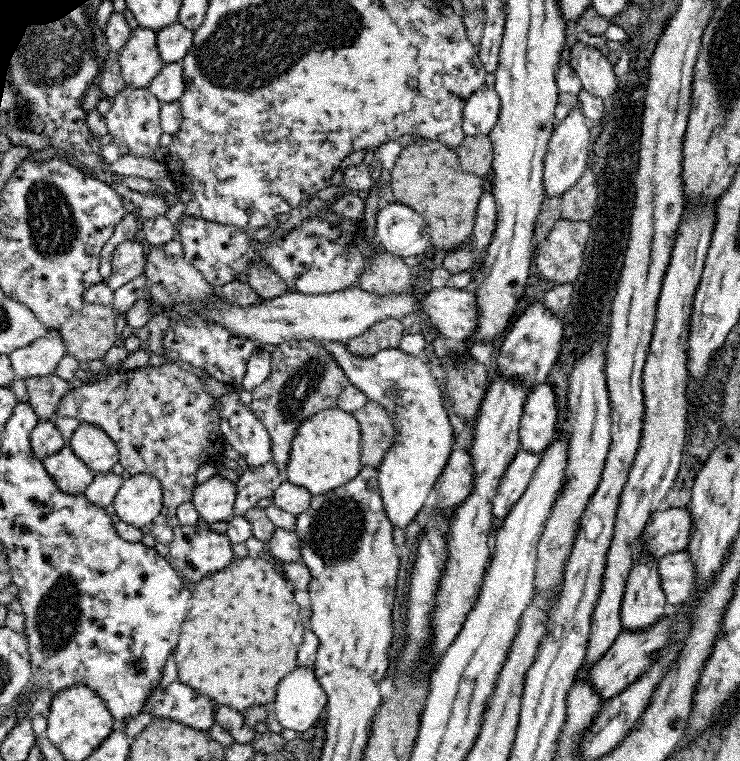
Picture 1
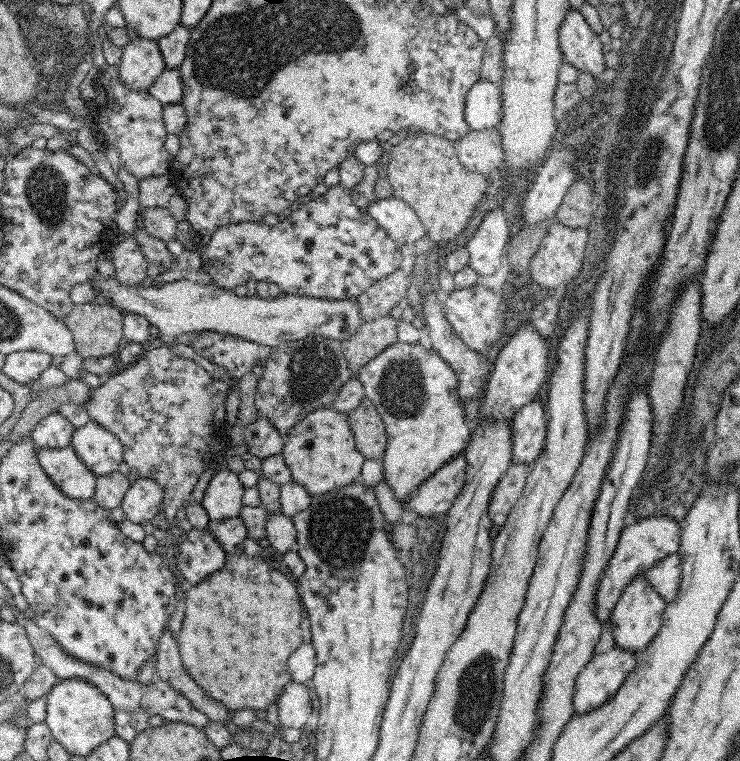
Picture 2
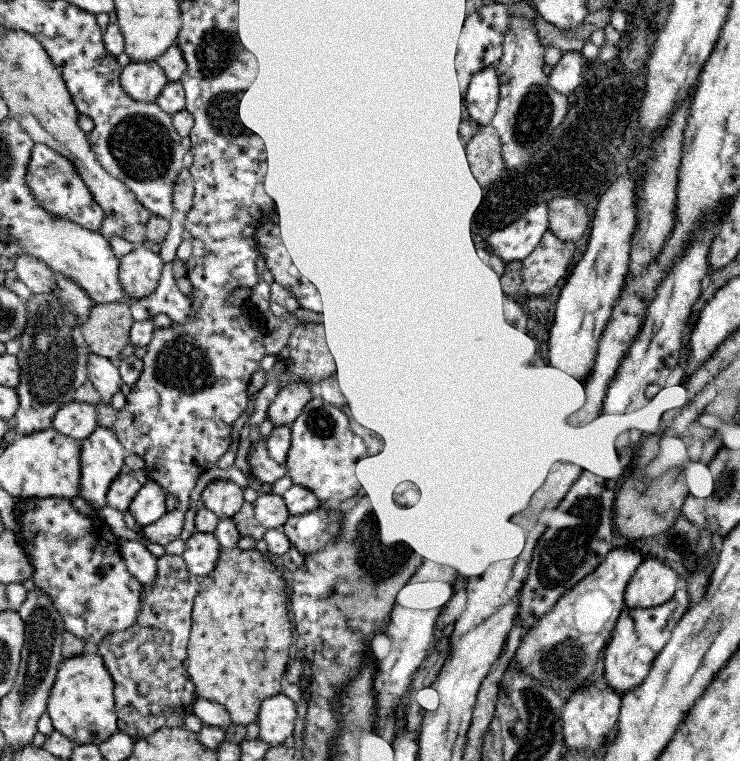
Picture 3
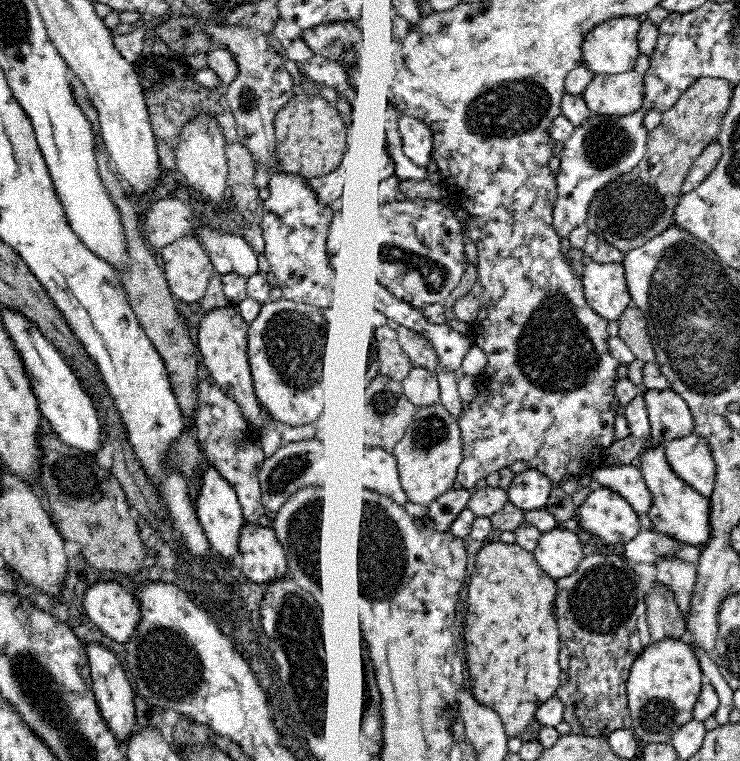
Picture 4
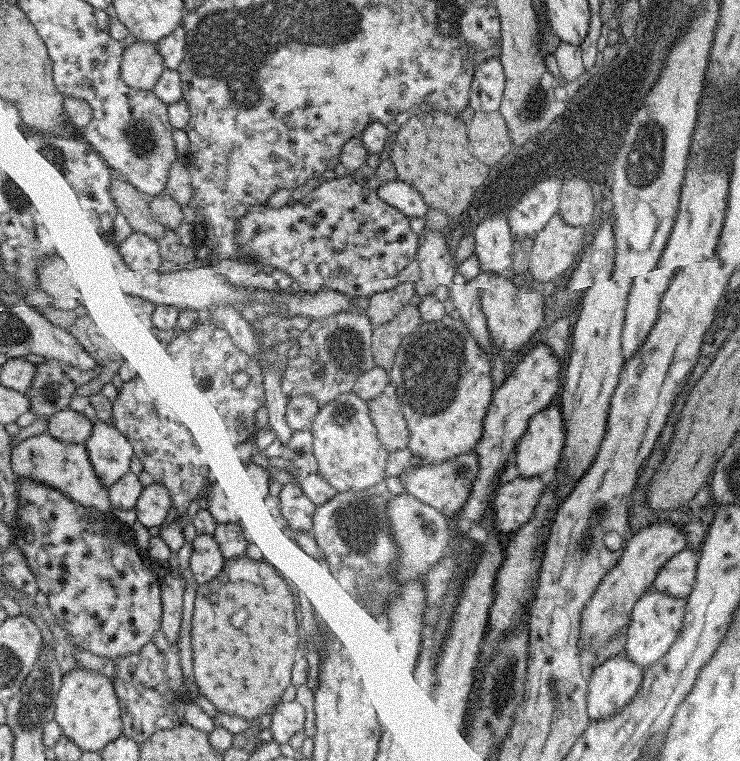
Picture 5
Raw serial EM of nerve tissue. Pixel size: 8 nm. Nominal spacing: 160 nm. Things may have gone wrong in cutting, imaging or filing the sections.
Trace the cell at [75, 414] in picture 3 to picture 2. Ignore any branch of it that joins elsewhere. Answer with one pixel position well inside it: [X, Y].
[56, 432]

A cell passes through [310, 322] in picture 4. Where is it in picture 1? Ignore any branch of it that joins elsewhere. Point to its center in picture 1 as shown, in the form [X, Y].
[417, 455]

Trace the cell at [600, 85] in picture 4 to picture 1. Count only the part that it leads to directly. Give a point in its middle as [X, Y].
[140, 61]

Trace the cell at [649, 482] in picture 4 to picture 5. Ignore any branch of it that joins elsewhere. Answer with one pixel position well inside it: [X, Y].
[110, 451]

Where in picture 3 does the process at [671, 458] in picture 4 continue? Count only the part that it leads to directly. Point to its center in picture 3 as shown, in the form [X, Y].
[47, 465]

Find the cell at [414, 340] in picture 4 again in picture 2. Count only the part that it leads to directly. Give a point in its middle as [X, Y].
[385, 295]

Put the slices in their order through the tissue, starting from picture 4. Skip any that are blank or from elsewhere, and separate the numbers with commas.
4, 3, 5, 2, 1

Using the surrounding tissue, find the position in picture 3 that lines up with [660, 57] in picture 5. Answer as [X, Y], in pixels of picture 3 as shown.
[664, 61]

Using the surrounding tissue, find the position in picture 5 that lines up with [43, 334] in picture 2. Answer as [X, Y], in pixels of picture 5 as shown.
[44, 341]

